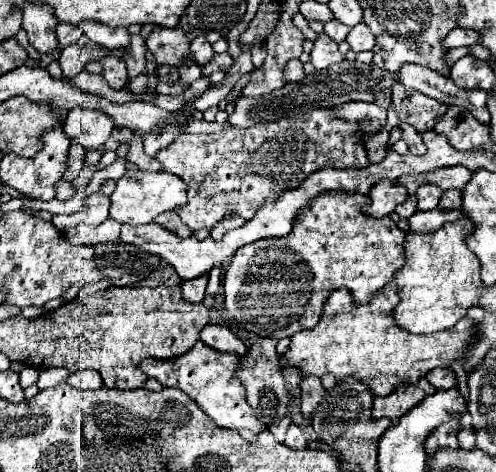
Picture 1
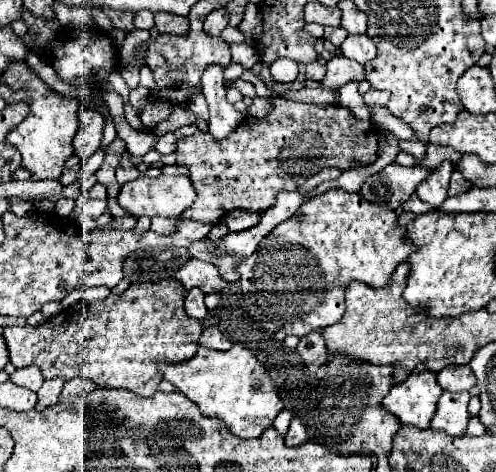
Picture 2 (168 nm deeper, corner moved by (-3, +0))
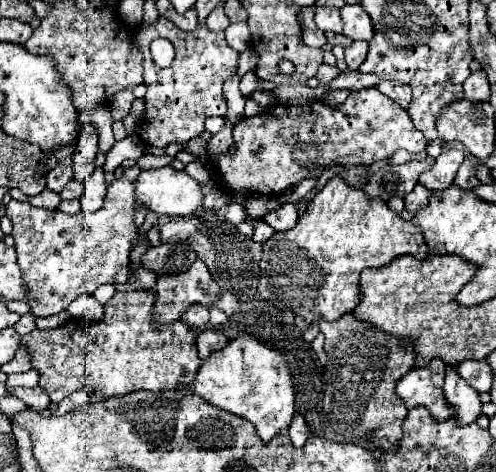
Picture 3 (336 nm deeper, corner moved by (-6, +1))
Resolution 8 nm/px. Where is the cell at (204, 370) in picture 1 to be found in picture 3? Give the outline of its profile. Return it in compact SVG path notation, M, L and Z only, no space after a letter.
M251 336L231 340L223 350L203 360L195 380L187 388L199 394L207 404L249 420L263 442L287 430L295 414L295 392L285 358Z

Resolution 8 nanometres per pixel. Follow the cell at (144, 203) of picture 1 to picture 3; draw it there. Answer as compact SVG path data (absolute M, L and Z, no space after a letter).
M171 166L141 170L135 178L135 196L149 210L165 216L189 216L203 202L199 182Z

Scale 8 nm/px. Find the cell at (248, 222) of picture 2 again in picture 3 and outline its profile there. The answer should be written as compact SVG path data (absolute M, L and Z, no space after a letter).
M257 218L253 224L253 236L251 238L257 242L265 242L271 234L273 234L273 228L267 222L263 222L261 218Z

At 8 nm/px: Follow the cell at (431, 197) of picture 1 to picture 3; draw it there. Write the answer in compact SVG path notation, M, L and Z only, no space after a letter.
M447 150L443 152L431 170L425 170L419 178L419 184L425 186L431 192L439 192L445 190L453 184L453 178L457 174L457 168L461 166L461 162L465 160L465 154L461 150Z

